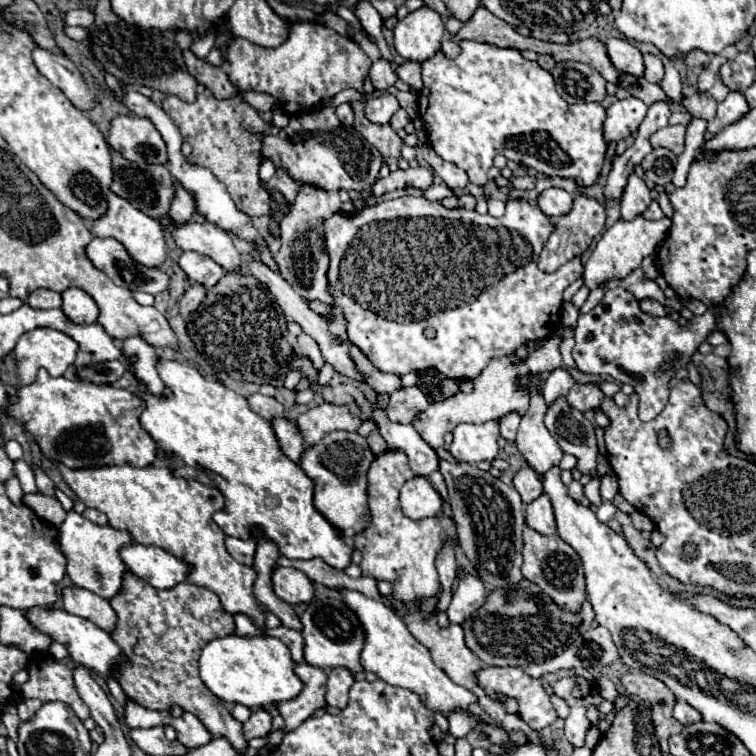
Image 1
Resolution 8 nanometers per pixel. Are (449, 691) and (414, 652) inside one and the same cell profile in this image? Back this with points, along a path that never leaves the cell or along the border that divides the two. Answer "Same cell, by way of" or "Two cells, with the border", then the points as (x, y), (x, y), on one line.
Same cell, by way of (433, 673)

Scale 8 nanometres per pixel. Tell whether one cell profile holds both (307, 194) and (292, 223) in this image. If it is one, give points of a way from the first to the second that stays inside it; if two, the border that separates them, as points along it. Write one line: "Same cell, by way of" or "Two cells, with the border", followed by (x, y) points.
Same cell, by way of (298, 209)

